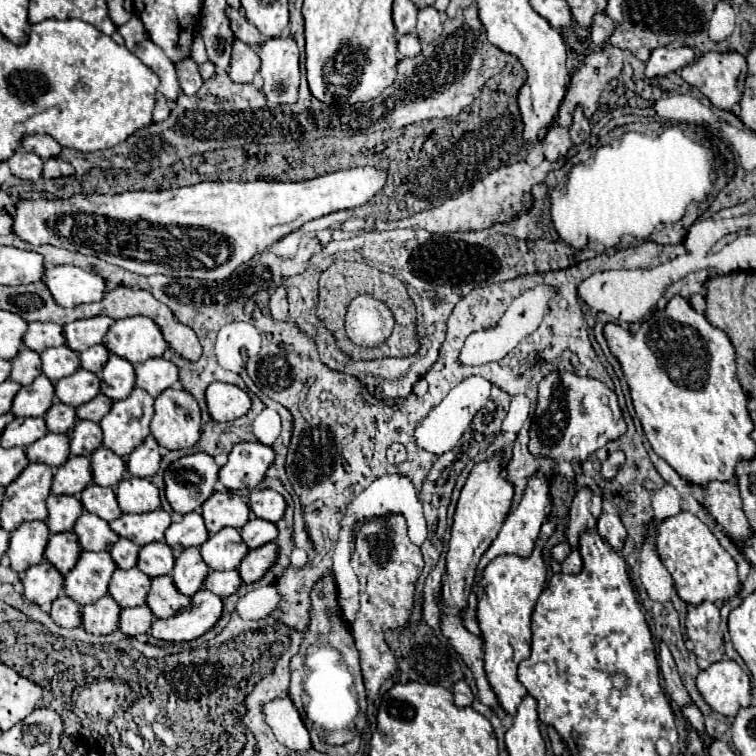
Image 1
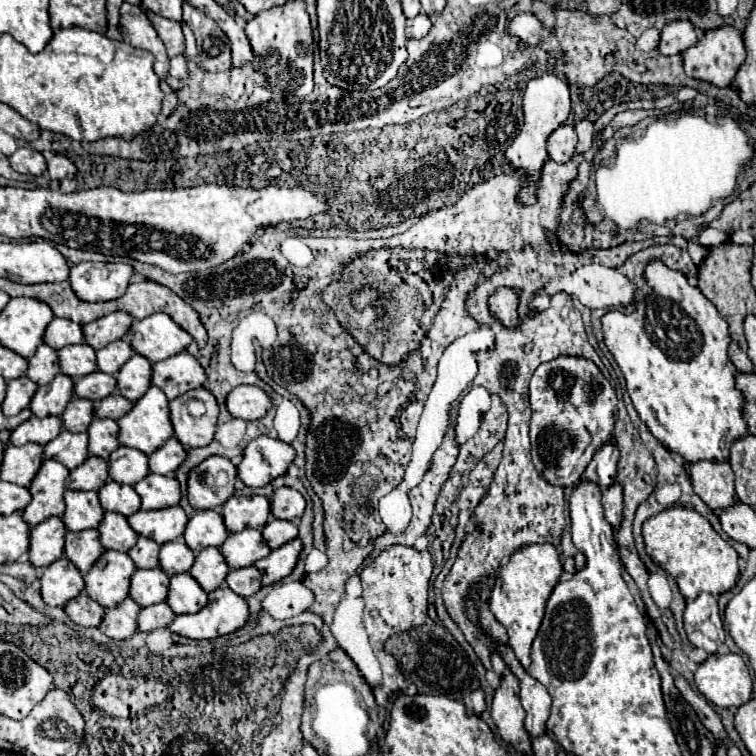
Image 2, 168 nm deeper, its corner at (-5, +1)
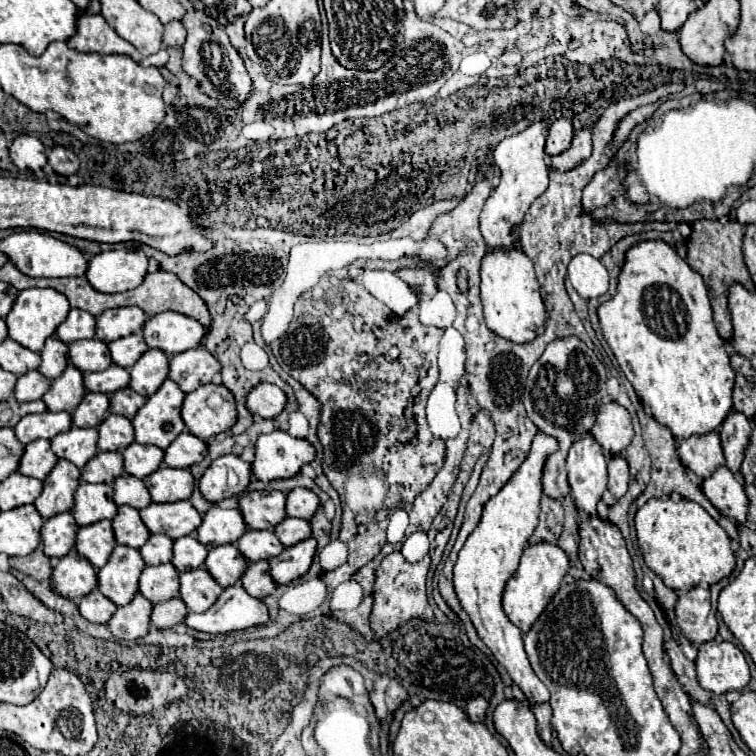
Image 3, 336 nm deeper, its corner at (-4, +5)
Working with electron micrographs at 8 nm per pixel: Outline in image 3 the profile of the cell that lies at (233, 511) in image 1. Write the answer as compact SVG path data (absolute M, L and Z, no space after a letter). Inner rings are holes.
M249 491L239 499L239 511L249 529L273 529L285 519L285 493Z

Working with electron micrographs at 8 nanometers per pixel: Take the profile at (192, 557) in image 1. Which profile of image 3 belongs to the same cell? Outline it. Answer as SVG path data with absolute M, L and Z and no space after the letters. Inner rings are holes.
M217 545L209 549L205 559L205 569L215 577L221 587L231 587L237 583L247 567L247 561L237 551L235 545Z

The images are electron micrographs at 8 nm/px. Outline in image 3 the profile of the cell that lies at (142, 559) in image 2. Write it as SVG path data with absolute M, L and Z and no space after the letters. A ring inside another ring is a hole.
M151 535L147 543L139 549L145 565L159 565L159 563L169 563L171 561L171 547L173 539L167 535Z

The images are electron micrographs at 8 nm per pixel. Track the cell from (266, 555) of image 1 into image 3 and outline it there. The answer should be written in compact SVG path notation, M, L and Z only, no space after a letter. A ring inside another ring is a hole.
M309 537L307 541L299 541L297 545L285 547L281 555L269 559L269 573L275 583L291 583L293 579L305 575L311 567L311 559L315 555L317 541Z

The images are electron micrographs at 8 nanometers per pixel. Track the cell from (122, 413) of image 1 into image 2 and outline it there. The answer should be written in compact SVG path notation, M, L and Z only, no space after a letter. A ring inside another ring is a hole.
M152 385L148 393L134 403L132 411L118 419L118 427L122 445L140 449L146 455L160 449L174 435L164 391Z

